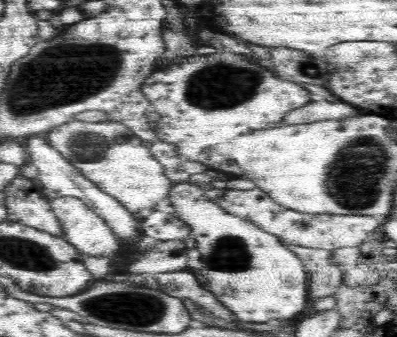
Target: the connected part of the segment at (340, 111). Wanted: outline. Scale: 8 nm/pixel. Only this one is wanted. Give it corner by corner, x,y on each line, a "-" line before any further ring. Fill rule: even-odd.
313,101
302,107
292,109
284,115
284,121
290,125
302,125
310,121
328,121
330,119
342,119
342,117
358,117
358,113
352,105
344,102

